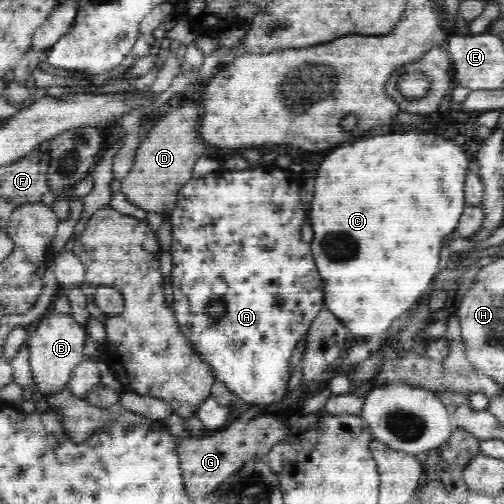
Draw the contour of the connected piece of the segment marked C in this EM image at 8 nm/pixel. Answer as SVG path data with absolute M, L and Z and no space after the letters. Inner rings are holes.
M408 130L398 134L378 134L374 138L360 138L352 144L342 144L340 148L332 150L318 168L316 174L316 196L312 202L312 226L314 226L314 238L311 243L311 252L315 258L315 264L322 278L324 288L324 301L326 306L333 312L354 335L374 336L391 330L397 318L400 318L410 308L418 304L424 292L431 286L432 279L440 269L440 250L446 238L456 230L458 220L466 208L464 200L464 182L470 172L470 158L464 146L448 146L448 138L438 136L434 132L420 132L420 130Z

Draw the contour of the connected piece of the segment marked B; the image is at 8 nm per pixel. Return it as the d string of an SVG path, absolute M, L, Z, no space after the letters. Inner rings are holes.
M55 312L45 314L38 323L36 330L29 333L26 347L29 356L29 368L32 382L44 395L59 393L67 388L74 370L84 360L87 360L82 349L84 348L85 331L76 323L71 315L61 315Z

